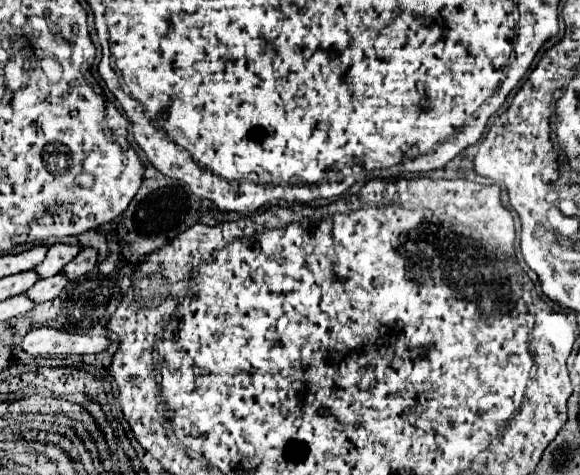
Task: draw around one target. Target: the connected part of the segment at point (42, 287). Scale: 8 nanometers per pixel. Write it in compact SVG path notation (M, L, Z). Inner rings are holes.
M56 274L56 276L52 276L52 278L38 280L38 282L26 292L26 296L28 296L34 304L54 300L54 298L62 292L62 288L66 286L66 282L68 282L68 280L64 278L64 274Z

